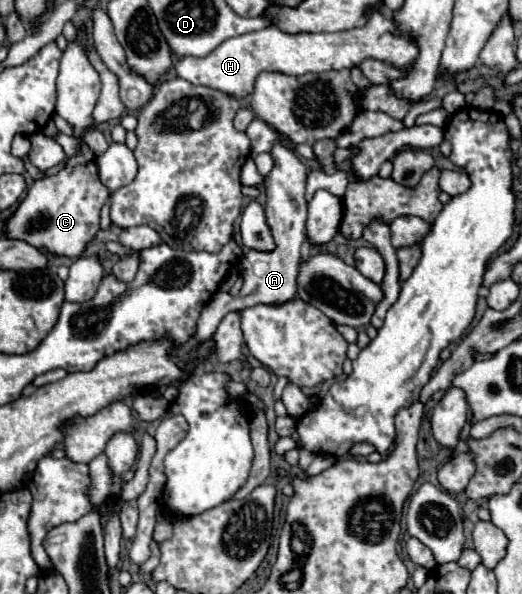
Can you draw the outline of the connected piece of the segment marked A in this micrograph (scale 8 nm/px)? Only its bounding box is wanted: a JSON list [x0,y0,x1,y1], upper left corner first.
[194,145,308,343]

